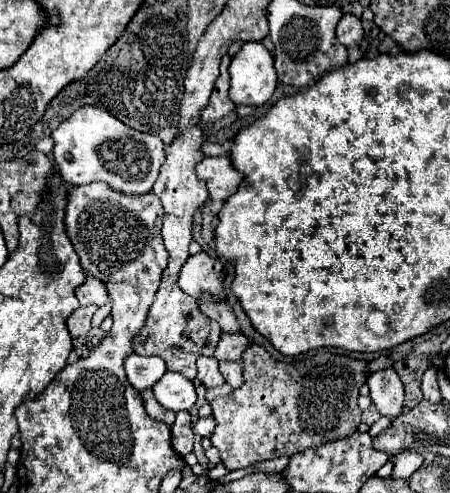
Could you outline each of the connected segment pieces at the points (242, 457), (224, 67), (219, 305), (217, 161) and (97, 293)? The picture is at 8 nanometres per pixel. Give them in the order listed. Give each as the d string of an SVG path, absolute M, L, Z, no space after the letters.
M251 344L243 354L243 364L243 388L211 402L217 420L211 444L219 450L227 470L291 456L345 438L357 430L361 422L357 388L367 380L367 362L337 354L335 350L319 350L309 358L275 360L263 346Z
M225 56L221 62L221 76L217 78L211 100L209 100L207 108L201 112L203 122L217 122L219 118L227 116L229 112L235 110L235 104L227 96L227 92L229 92L229 64L231 64L231 58Z
M199 298L197 304L203 310L203 314L213 318L221 326L223 332L241 332L239 322L237 322L233 310L225 302L213 302L209 298Z
M227 156L203 158L197 166L197 176L205 180L213 200L227 200L243 182L243 174L233 168Z
M87 276L87 282L83 286L77 288L77 298L81 302L81 306L89 306L89 304L95 304L95 306L103 306L109 302L109 296L107 296L107 288L101 280L93 278L93 276Z

